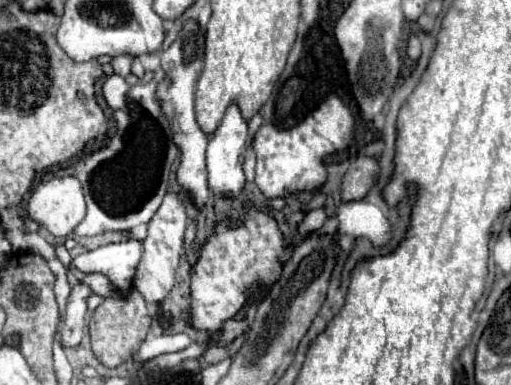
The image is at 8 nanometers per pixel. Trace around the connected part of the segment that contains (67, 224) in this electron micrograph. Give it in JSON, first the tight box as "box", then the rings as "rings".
{"box":[29,177,87,237],"rings":[[[55,177],[41,183],[29,199],[29,217],[53,235],[67,237],[85,219],[87,205],[77,177]]]}

